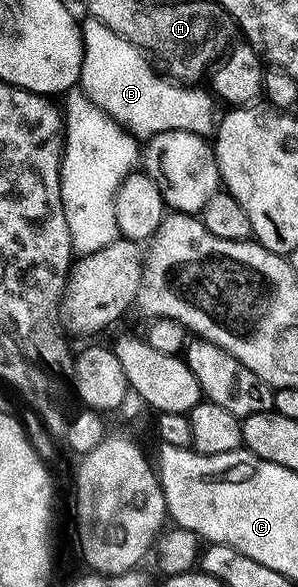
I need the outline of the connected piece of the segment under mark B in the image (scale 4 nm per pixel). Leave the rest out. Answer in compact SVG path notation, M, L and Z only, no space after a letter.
M86 16L84 20L80 22L81 38L85 50L83 51L79 89L91 99L91 103L99 106L107 116L115 119L138 139L148 139L163 131L191 131L206 139L214 136L213 101L215 102L215 97L212 92L204 93L203 90L197 89L201 87L186 87L160 72L157 74L152 69L154 66L151 64L150 58L131 43L127 43L127 39L115 35L115 31L111 31L111 27L103 27L103 23L99 23L94 17Z

